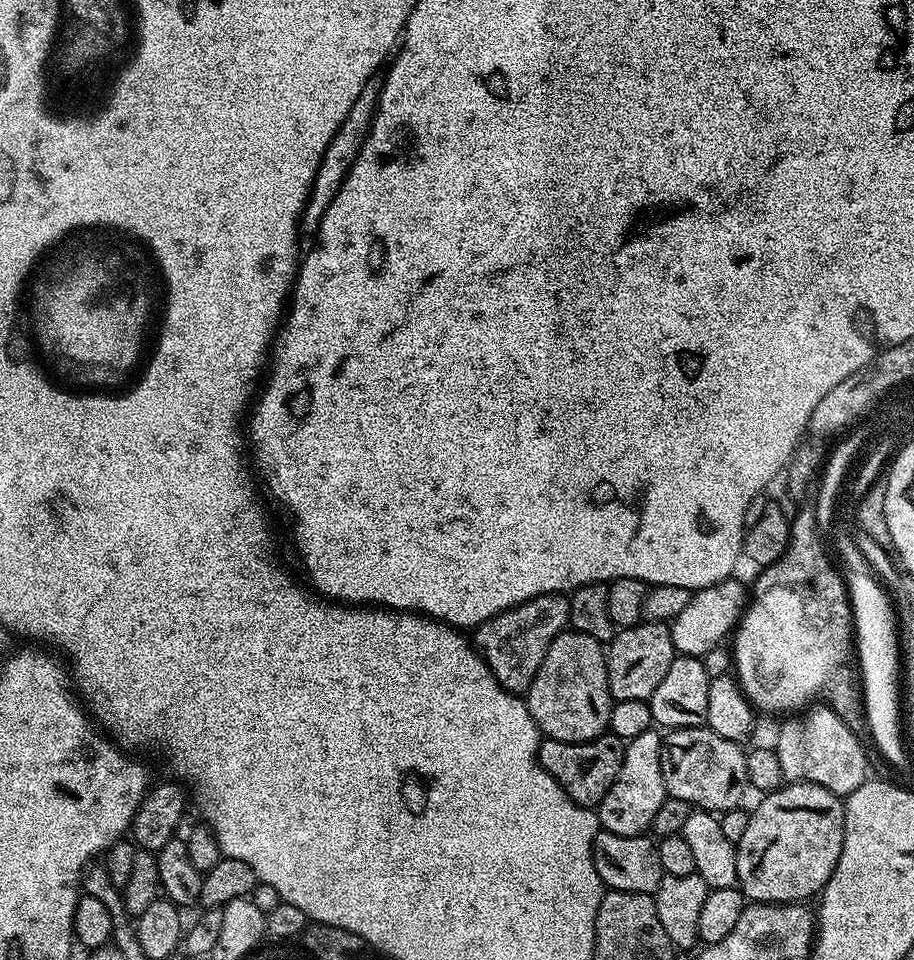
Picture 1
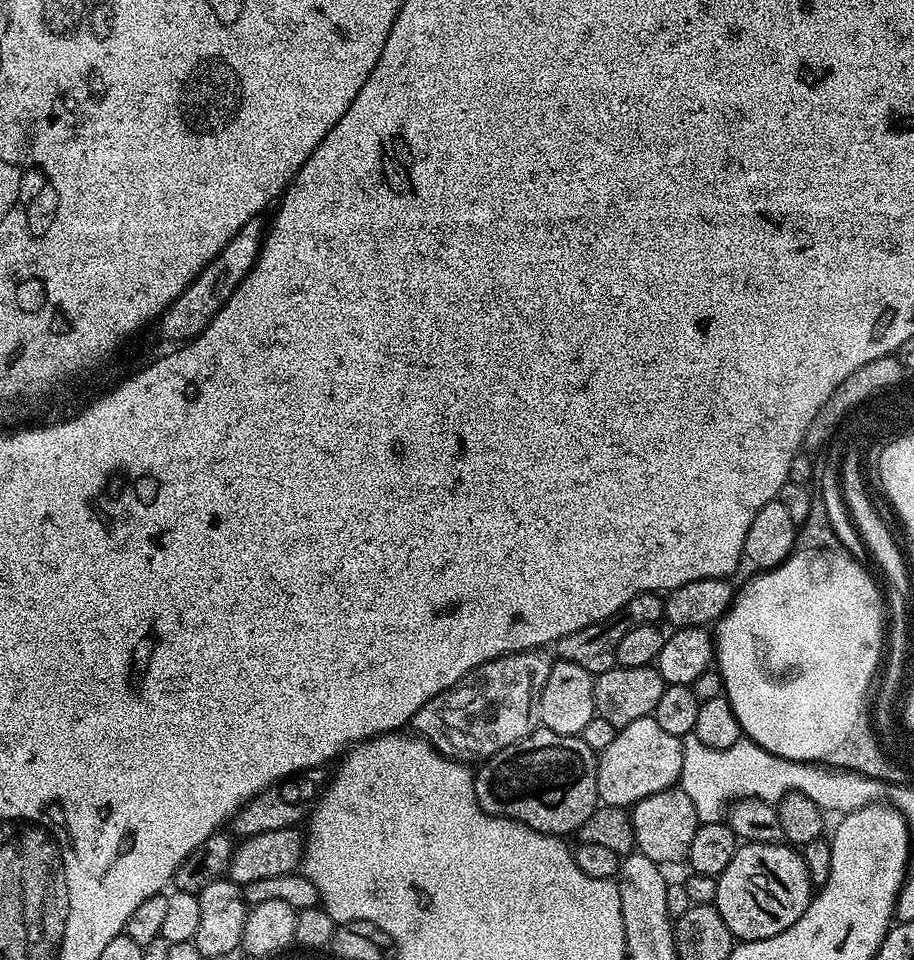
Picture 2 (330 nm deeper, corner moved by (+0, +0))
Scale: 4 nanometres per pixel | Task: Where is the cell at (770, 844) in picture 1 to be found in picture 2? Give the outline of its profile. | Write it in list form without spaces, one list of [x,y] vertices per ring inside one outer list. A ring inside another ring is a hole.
[[[781,842],[778,844],[750,844],[741,843],[737,847],[734,859],[730,866],[722,870],[722,874],[716,877],[715,906],[718,914],[722,914],[722,922],[732,931],[737,941],[747,942],[750,940],[765,940],[774,934],[782,934],[806,910],[806,906],[814,895],[814,885],[810,874],[806,870],[806,862],[803,855],[792,844]]]

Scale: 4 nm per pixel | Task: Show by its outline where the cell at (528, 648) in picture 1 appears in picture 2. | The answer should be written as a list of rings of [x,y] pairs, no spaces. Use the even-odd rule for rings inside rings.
[[[544,650],[508,652],[505,656],[499,656],[482,666],[472,668],[447,692],[440,692],[433,700],[426,702],[426,706],[422,706],[422,710],[414,714],[410,721],[411,727],[428,743],[439,749],[447,749],[453,757],[495,756],[498,750],[536,731],[540,724],[540,695],[546,686],[546,678],[550,678],[550,670],[554,663],[553,657],[548,657],[546,653]]]

